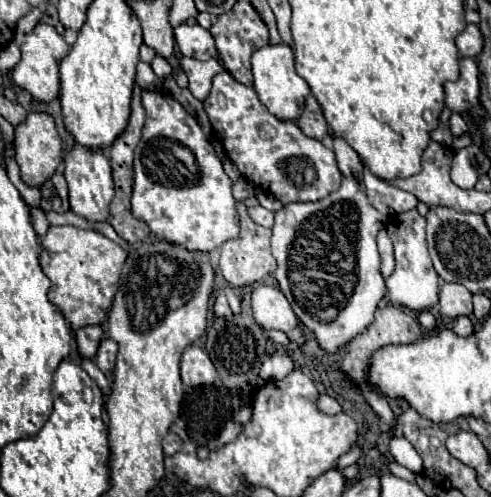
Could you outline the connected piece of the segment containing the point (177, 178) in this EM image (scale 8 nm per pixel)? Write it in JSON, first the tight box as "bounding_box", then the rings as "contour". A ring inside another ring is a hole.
{"bounding_box":[132,90,240,252],"contour":[[[142,90],[146,122],[142,140],[134,152],[134,188],[132,214],[148,224],[156,240],[168,240],[190,252],[210,252],[226,240],[238,238],[240,218],[232,196],[232,180],[224,174],[212,144],[202,128],[178,100],[164,90]],[[172,144],[186,146],[194,152],[198,174],[192,174],[170,150]]]}

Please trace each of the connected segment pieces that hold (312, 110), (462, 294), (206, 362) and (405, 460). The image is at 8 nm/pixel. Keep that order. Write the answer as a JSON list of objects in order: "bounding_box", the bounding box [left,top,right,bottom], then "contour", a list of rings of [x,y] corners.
[{"bounding_box":[296,94,328,140],"contour":[[[310,94],[304,102],[304,112],[302,116],[296,120],[298,128],[310,136],[310,138],[316,138],[316,140],[324,140],[328,136],[328,126],[326,126],[326,120],[324,120],[324,114],[322,114],[322,108],[318,104],[318,100]]]},{"bounding_box":[440,282,472,318],"contour":[[[442,282],[440,314],[448,318],[470,316],[472,314],[472,294],[458,282]]]},{"bounding_box":[180,344,216,387],"contour":[[[198,344],[188,346],[180,358],[180,375],[186,387],[209,386],[216,380],[216,368]]]},{"bounding_box":[390,438,422,474],"contour":[[[392,438],[390,440],[390,454],[394,456],[394,460],[400,466],[406,466],[414,474],[422,472],[422,458],[418,456],[418,452],[414,450],[414,446],[408,440],[404,440],[404,438]]]}]

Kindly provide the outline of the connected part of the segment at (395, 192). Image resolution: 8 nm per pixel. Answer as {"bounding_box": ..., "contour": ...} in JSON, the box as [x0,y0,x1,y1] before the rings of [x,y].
{"bounding_box":[364,168,418,216],"contour":[[[368,168],[364,170],[364,190],[366,190],[370,204],[376,210],[380,210],[384,216],[388,216],[392,212],[396,214],[408,212],[418,206],[418,198],[414,194],[376,178],[374,174],[368,172]]]}

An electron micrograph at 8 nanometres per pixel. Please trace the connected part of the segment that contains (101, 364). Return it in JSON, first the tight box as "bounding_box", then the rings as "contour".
{"bounding_box":[96,338,118,378],"contour":[[[102,338],[98,354],[96,354],[96,366],[110,378],[110,372],[114,368],[114,356],[118,352],[118,344],[112,338]]]}

